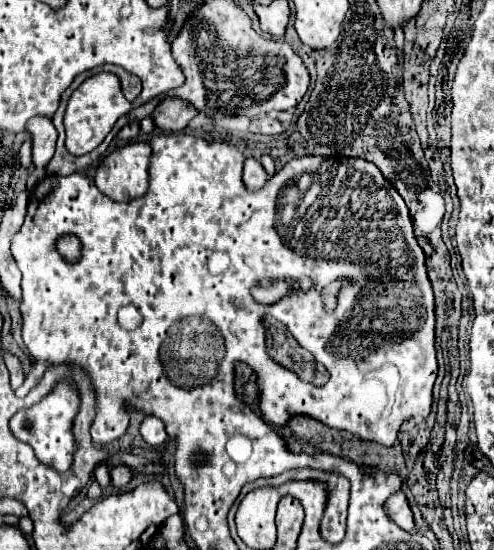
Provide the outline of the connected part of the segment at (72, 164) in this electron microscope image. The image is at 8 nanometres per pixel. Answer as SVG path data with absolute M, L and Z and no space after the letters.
M53 116L53 124L55 124L55 128L59 130L59 140L57 140L57 152L55 152L53 160L51 160L49 166L47 166L47 174L61 174L61 176L65 176L65 174L73 174L73 172L85 170L87 166L91 166L95 160L99 160L99 158L105 154L109 142L113 140L113 134L109 134L109 136L105 138L105 142L103 142L99 148L95 148L91 154L73 156L73 154L67 152L65 142L63 142L63 136L65 136L65 132L63 132L63 120L57 120L57 118Z

